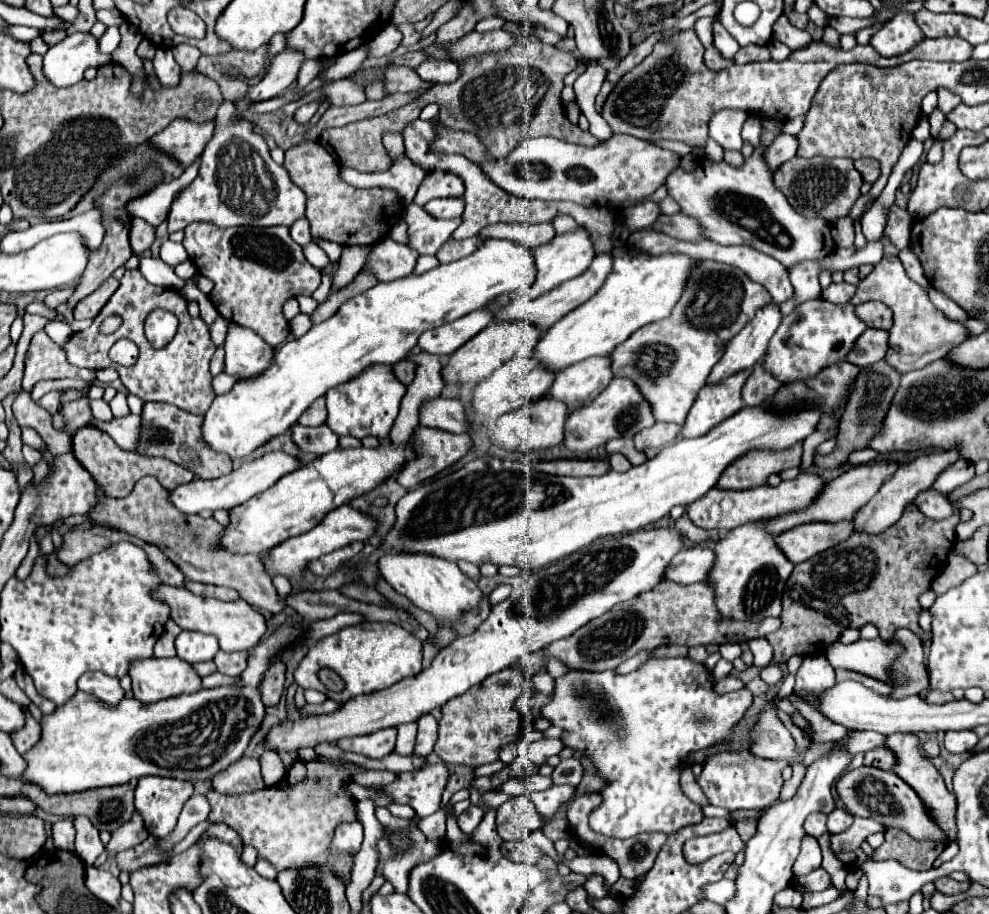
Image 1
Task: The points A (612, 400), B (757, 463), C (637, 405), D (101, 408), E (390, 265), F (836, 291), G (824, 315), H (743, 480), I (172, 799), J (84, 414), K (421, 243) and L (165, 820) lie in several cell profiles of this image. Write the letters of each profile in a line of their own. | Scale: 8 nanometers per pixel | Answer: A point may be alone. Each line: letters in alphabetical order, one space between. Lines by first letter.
A C
B H
D
E
F
G
I L
J
K

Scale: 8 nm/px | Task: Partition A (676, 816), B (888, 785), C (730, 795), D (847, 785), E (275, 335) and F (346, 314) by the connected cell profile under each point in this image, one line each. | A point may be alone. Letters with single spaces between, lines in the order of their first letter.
A
B D
C
E
F

